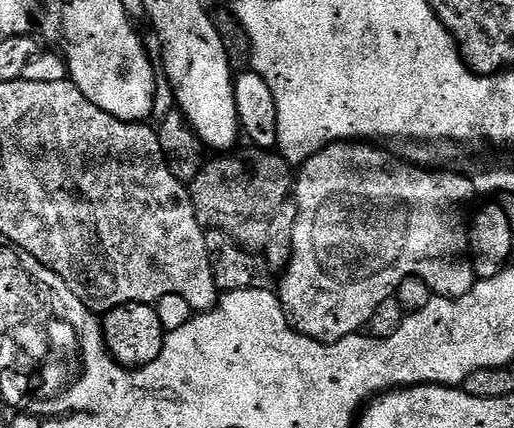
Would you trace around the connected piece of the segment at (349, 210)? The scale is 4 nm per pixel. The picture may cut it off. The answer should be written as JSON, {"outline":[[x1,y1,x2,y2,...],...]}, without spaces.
{"outline":[[365,142,331,144,300,165,298,172,301,173,295,176,297,217,291,220,293,250,279,287,281,308,290,328,322,344,333,344,360,333,367,318,371,318,371,310,390,299,399,282,408,276,417,276,430,293,441,298,456,298,472,290,475,277,467,221,475,189,468,176,452,170,414,166]]}

